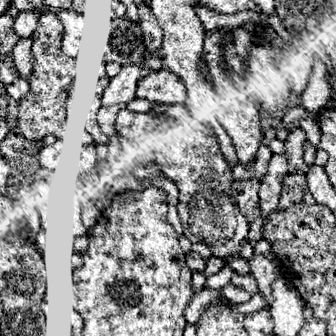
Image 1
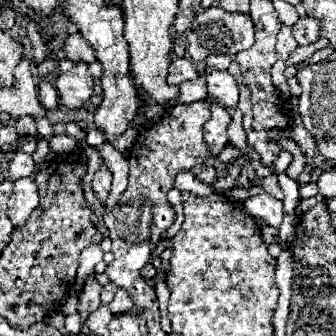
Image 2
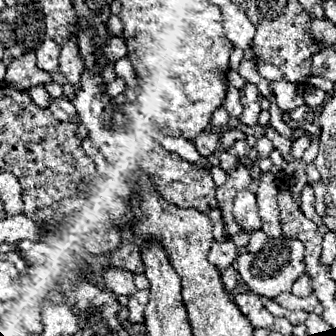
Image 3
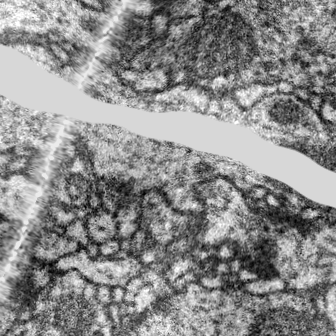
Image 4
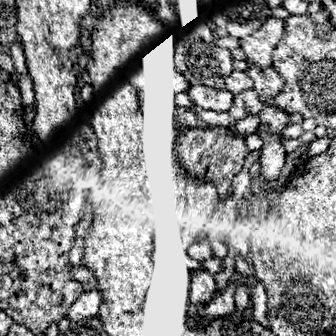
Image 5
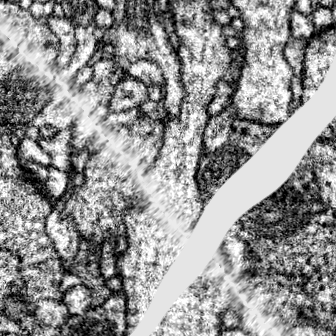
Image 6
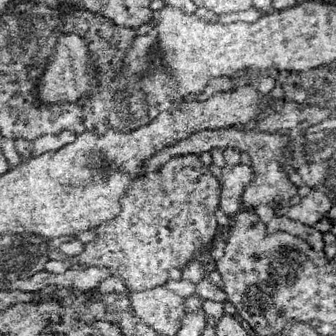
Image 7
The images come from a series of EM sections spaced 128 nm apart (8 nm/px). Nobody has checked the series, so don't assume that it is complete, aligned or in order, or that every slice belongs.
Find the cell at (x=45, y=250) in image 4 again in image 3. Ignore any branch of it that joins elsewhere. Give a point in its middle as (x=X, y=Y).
(x=268, y=208)

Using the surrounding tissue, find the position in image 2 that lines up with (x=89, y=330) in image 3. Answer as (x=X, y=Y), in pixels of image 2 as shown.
(x=28, y=45)

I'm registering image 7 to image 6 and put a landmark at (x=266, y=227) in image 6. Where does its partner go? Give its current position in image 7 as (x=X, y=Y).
(x=101, y=90)

